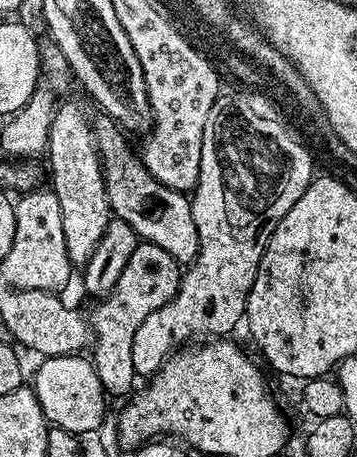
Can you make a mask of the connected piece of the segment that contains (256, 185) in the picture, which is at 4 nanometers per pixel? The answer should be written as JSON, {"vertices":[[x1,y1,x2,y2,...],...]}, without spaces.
{"vertices":[[241,90,238,94,222,93,221,97,215,100,215,104,211,104,211,112,207,112,207,124,203,124,203,148,201,149,201,159,199,160,199,180,197,181,196,190,192,191,191,194,195,228,199,232,199,252,197,253,196,260,182,273,181,283,172,300,167,304,163,304,163,308,151,312,151,316,147,316,147,320,143,320,143,324,139,324,139,328,135,331,135,340,131,344,131,360,138,376,152,376,156,374,158,368,170,356,178,353,182,347,192,343,194,340,217,340,222,336,232,335,229,333,237,325,239,327,242,325,247,296,251,292,251,284,255,284,255,276,259,272,259,264,261,263,265,246,269,243,269,238,273,235,273,230,279,224,279,220,283,220,283,216,287,216,289,209,299,200,299,196,303,196,303,192,315,177,313,158,309,155,308,148,285,127,285,122,281,119,281,114,276,108,278,109,274,99,261,92,252,94,249,90]]}

